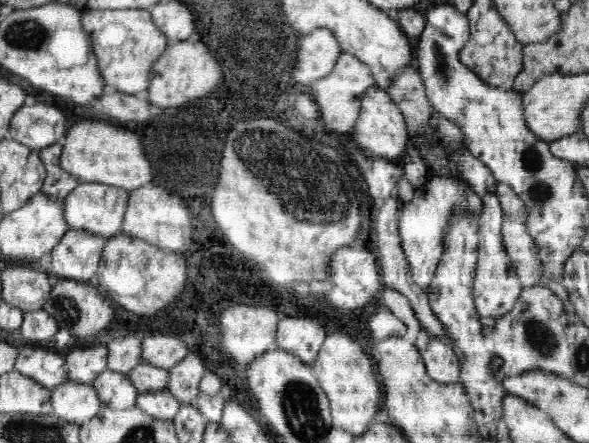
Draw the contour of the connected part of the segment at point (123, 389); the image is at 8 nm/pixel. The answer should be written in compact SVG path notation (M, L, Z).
M106 369L93 380L92 386L103 405L115 409L136 407L137 389L124 373Z

